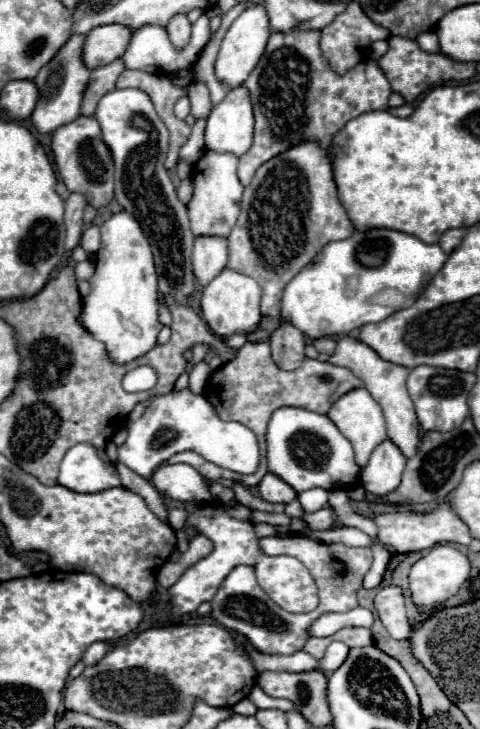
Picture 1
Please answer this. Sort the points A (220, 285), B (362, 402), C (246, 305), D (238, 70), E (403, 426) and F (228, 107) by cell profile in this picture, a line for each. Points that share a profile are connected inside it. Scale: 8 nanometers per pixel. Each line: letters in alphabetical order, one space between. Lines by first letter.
A C
B
D
E
F

